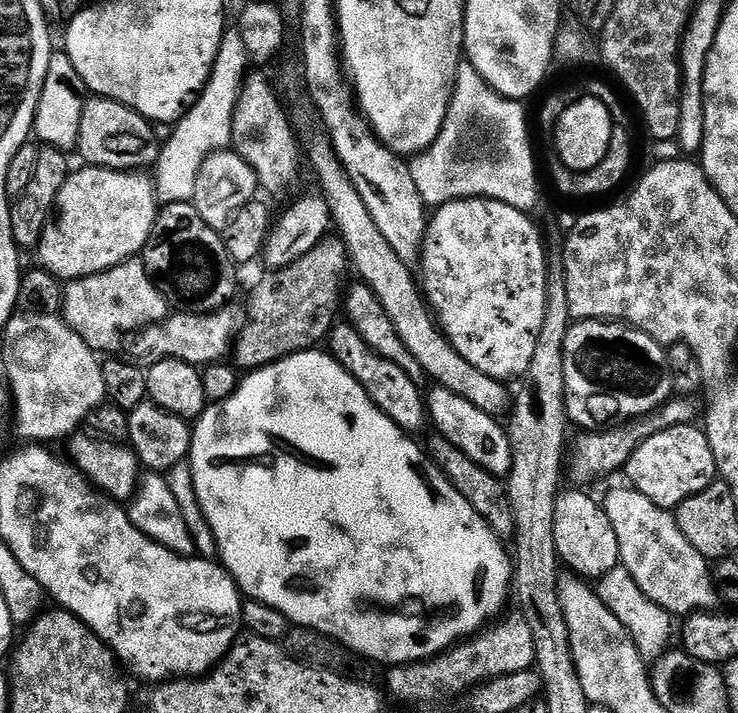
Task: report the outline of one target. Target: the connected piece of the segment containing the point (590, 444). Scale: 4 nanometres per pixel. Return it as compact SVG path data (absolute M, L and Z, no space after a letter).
M669 399L660 405L655 412L650 412L646 416L637 416L627 422L617 423L607 430L588 430L576 441L571 441L566 452L566 480L572 486L588 486L595 480L600 480L603 476L612 476L616 471L623 469L627 465L628 459L632 457L632 452L646 442L646 438L654 438L667 428L677 428L683 424L692 424L697 419L698 408L695 408L688 400Z

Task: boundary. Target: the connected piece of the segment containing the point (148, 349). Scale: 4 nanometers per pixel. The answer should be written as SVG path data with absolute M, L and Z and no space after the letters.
M225 306L210 312L177 311L169 315L167 320L131 333L130 338L123 341L123 355L137 366L157 364L163 360L181 360L197 366L215 364L231 351L236 333L242 326L239 314L230 309Z

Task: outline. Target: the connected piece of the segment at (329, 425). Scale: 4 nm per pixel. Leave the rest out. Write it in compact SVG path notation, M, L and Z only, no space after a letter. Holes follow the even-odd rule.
M316 351L296 352L264 368L249 371L245 375L248 377L237 383L227 400L209 403L195 417L186 468L192 471L192 492L196 495L196 504L216 539L216 548L220 551L219 563L249 601L280 612L293 625L309 629L329 641L336 640L332 642L376 664L411 666L430 660L447 652L453 644L481 631L493 619L491 616L503 606L504 599L505 602L509 599L513 561L494 540L496 536L488 522L470 505L459 498L443 500L432 493L431 486L424 481L416 465L416 448L404 437L407 436L405 429L399 428L385 412L378 410L367 394L358 390L356 380L327 351ZM368 604L381 604L384 608L404 608L412 604L412 612L372 612L368 616ZM420 616L429 616L429 620L420 624Z

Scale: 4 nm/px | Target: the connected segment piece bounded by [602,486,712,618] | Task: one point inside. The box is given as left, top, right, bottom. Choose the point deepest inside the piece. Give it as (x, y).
(672, 575)

